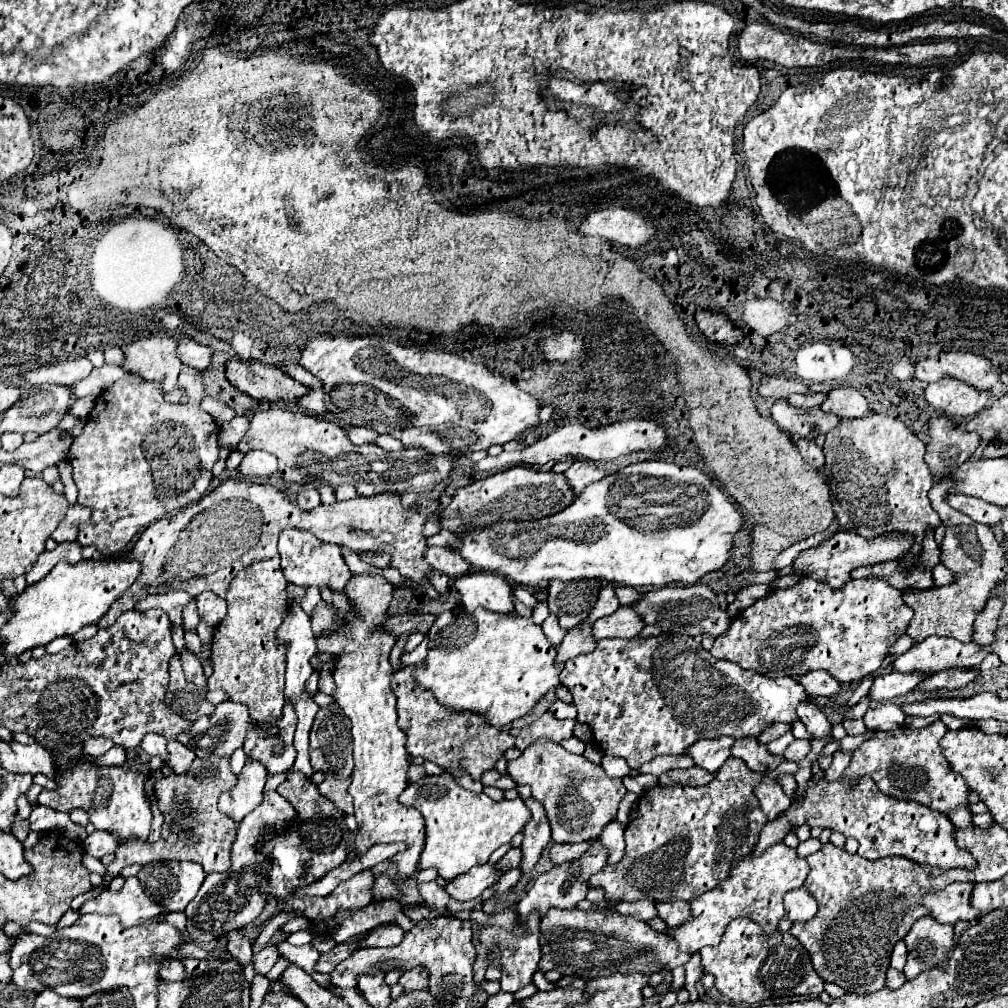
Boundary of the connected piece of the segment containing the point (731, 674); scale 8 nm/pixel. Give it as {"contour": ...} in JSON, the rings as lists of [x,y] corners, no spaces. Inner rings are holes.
{"contour":[[[686,634],[600,640],[592,654],[578,656],[564,664],[560,682],[574,696],[578,722],[584,722],[592,728],[594,740],[600,744],[602,752],[608,756],[624,758],[634,770],[656,756],[684,754],[684,750],[700,738],[758,738],[776,722],[792,724],[798,720],[796,708],[802,704],[802,700],[818,704],[818,708],[824,708],[830,702],[826,696],[806,696],[802,684],[788,676],[766,678],[758,672],[738,668],[734,662],[716,660],[708,650],[702,648],[702,644],[694,642],[694,638]]]}

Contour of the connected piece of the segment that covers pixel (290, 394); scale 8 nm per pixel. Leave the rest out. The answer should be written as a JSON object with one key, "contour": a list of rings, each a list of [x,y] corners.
{"contour":[[[230,360],[226,366],[226,376],[240,392],[252,396],[254,400],[286,404],[298,402],[308,394],[306,386],[284,374],[280,368],[260,362]]]}

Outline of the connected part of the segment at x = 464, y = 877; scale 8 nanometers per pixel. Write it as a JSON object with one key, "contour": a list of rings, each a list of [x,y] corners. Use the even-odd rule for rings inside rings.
{"contour":[[[494,864],[474,866],[470,872],[456,876],[446,884],[446,892],[454,900],[474,900],[486,888],[490,888],[500,878],[500,872],[494,870]]]}

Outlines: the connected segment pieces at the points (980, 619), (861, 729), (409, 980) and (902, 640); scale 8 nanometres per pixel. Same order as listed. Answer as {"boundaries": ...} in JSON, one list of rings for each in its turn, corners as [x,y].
{"boundaries":[[[[998,594],[990,596],[990,600],[986,602],[986,608],[982,608],[982,612],[976,616],[974,634],[972,634],[974,644],[990,646],[994,642],[994,632],[998,628],[998,618],[1002,608],[1004,608],[1004,598]]],[[[844,720],[842,724],[844,724],[846,732],[852,734],[852,736],[860,736],[860,734],[866,734],[868,732],[868,728],[864,726],[862,720]]],[[[414,968],[408,970],[400,976],[398,984],[404,988],[404,992],[414,992],[414,990],[424,990],[428,986],[428,972],[424,968]]],[[[905,633],[891,646],[889,654],[895,659],[907,652],[913,645],[912,639]]]]}

